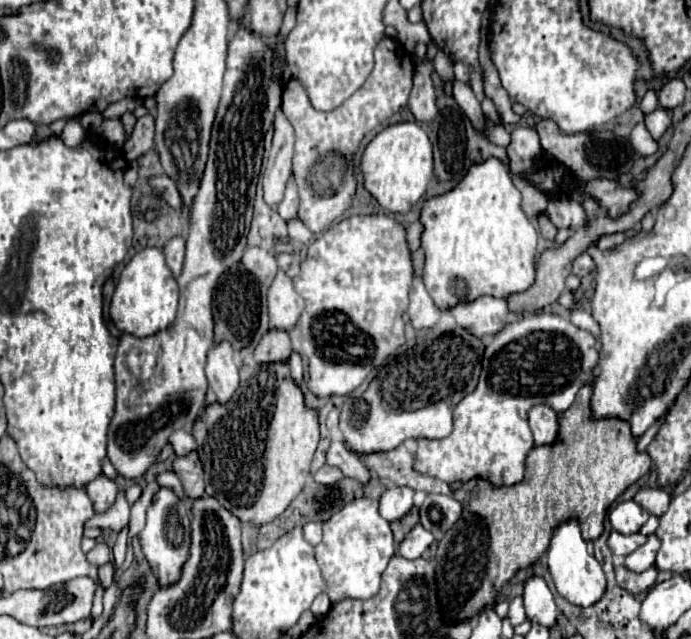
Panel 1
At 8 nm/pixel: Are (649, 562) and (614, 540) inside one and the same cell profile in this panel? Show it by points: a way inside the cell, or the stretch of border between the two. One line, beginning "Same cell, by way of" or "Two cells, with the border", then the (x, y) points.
Two cells, with the border (622, 561), (629, 554), (637, 550), (637, 548), (645, 544), (648, 540), (648, 534)

